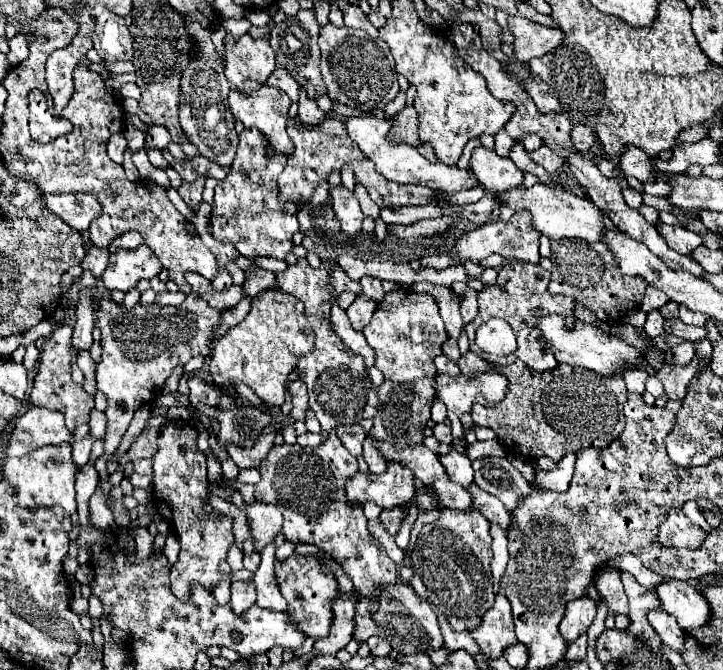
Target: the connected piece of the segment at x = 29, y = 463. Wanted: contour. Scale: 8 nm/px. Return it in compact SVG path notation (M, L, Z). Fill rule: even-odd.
M42 446L32 454L24 454L20 458L6 458L4 464L4 480L16 486L16 504L22 508L34 506L62 506L66 518L76 512L76 478L78 466L72 462L72 446Z

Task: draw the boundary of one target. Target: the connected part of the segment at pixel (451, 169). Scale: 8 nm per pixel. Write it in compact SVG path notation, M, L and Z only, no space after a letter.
M356 116L356 118L346 118L344 124L346 124L346 130L348 130L348 136L376 164L376 172L382 174L388 180L394 180L394 182L400 182L400 184L422 184L422 186L442 190L442 192L448 192L448 194L480 186L480 182L476 180L476 176L470 170L460 170L456 166L446 166L446 164L440 164L440 162L436 162L436 164L428 162L414 146L410 146L406 142L390 142L388 132L394 126L392 120L380 120L380 118L374 118L374 116Z

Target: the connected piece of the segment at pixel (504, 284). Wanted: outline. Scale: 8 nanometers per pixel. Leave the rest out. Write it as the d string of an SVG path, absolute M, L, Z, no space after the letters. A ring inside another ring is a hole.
M508 262L508 264L504 264L498 272L498 282L494 286L486 286L480 292L480 296L478 296L480 312L478 312L476 320L466 326L466 334L468 334L468 340L470 340L470 350L476 352L478 356L482 356L484 360L488 360L494 366L508 366L514 360L522 360L532 370L554 370L558 366L558 362L556 362L556 358L552 358L550 350L544 346L544 340L540 338L540 332L534 328L534 324L536 324L538 316L546 316L546 314L564 314L564 318L568 318L568 322L572 322L572 318L574 318L574 298L552 296L548 292L548 282L550 282L550 272L544 270L540 264L528 264L528 262ZM492 316L504 318L514 328L514 334L518 336L518 348L516 348L514 354L494 356L494 354L482 352L476 346L476 342L474 342L476 330Z

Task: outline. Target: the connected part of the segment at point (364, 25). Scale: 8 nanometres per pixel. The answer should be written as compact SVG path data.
M352 4L352 6L348 6L348 8L344 10L344 22L346 22L346 26L350 26L350 28L360 28L360 30L368 32L368 36L374 38L374 40L378 38L378 30L368 22L366 14L364 14L356 4Z

